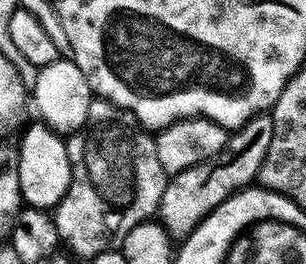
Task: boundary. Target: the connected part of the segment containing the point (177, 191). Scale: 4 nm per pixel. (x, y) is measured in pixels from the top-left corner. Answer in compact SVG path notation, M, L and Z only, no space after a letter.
M260 114L234 129L228 135L227 147L222 148L213 158L181 174L170 177L161 194L157 213L162 226L170 234L172 241L182 242L217 206L226 204L230 196L242 193L243 189L256 183L261 162L273 142L273 122L270 115Z

